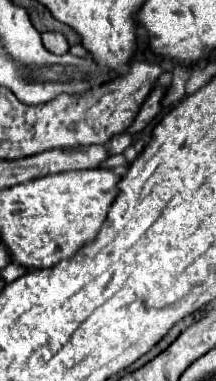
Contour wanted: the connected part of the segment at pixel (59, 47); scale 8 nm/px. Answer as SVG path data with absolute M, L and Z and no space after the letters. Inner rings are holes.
M43 32L41 38L43 38L43 44L45 44L45 48L49 52L53 52L53 54L69 52L69 44L67 44L63 34L59 34L59 32Z

